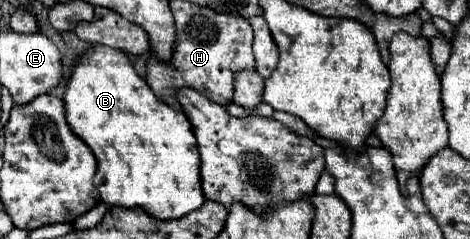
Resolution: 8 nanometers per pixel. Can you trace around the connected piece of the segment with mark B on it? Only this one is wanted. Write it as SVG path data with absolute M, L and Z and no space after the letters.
M90 44L90 48L76 58L64 90L64 112L74 134L90 146L98 160L94 186L98 188L104 204L122 208L140 206L160 220L182 218L204 204L200 184L200 152L188 118L154 96L148 84L132 68L124 50Z

